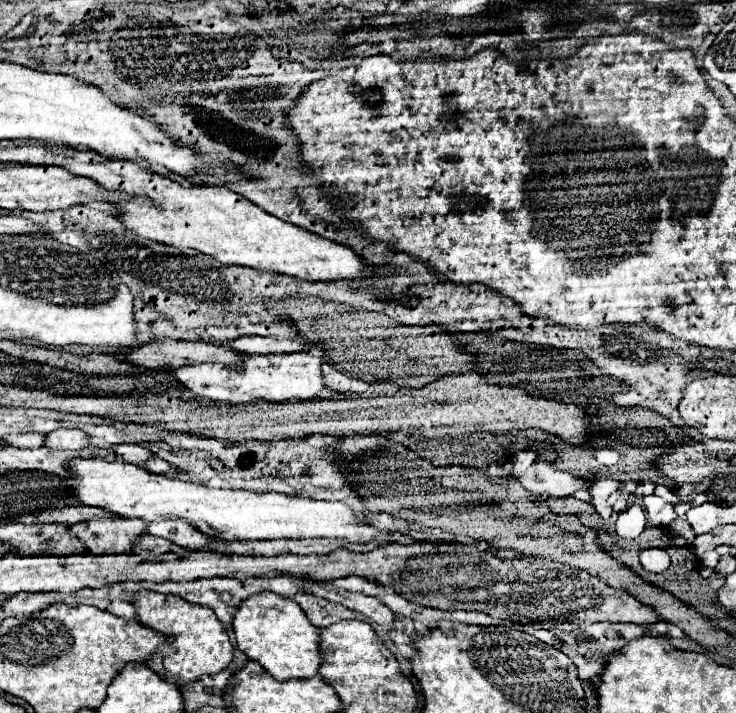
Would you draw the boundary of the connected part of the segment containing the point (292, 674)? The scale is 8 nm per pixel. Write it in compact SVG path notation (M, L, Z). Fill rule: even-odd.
M259 592L243 600L233 614L233 632L237 648L259 662L275 680L285 682L293 678L311 678L319 672L319 628L315 628L297 602L273 592Z

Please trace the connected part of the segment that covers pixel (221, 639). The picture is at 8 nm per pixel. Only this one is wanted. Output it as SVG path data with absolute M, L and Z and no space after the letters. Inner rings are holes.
M139 590L133 594L133 606L139 616L139 622L147 628L153 628L171 642L165 642L157 648L157 652L147 660L147 666L163 680L175 684L175 686L185 686L189 682L199 680L201 676L217 674L223 668L227 668L233 660L233 646L229 642L229 636L223 628L223 624L217 620L211 608L191 604L179 596L173 594L157 594L149 590Z

